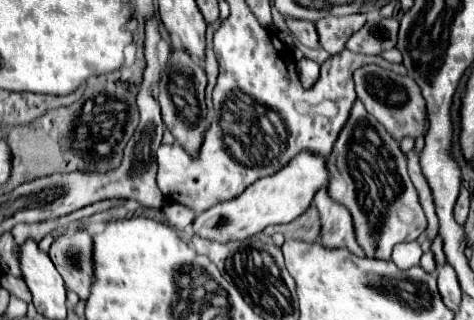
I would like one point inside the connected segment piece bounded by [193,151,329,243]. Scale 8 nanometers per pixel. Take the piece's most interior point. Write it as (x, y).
(282, 197)

